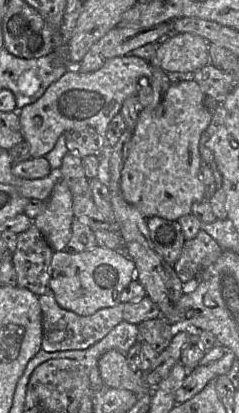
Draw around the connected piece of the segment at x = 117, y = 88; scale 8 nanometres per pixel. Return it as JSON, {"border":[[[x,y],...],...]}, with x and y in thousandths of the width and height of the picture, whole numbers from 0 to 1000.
{"border":[[[552,133],[469,140],[444,148],[414,169],[393,174],[339,174],[318,162],[280,169],[251,191],[192,215],[188,225],[155,245],[71,269],[96,315],[100,341],[121,349],[130,383],[184,380],[230,356],[243,334],[276,320],[305,312],[385,308],[439,344],[435,366],[410,375],[435,392],[439,414],[444,383],[452,383],[456,363],[444,351],[448,308],[469,286],[502,274],[519,242],[540,235],[573,235],[582,194],[611,189],[611,203],[619,203],[632,177],[632,153]]]}

